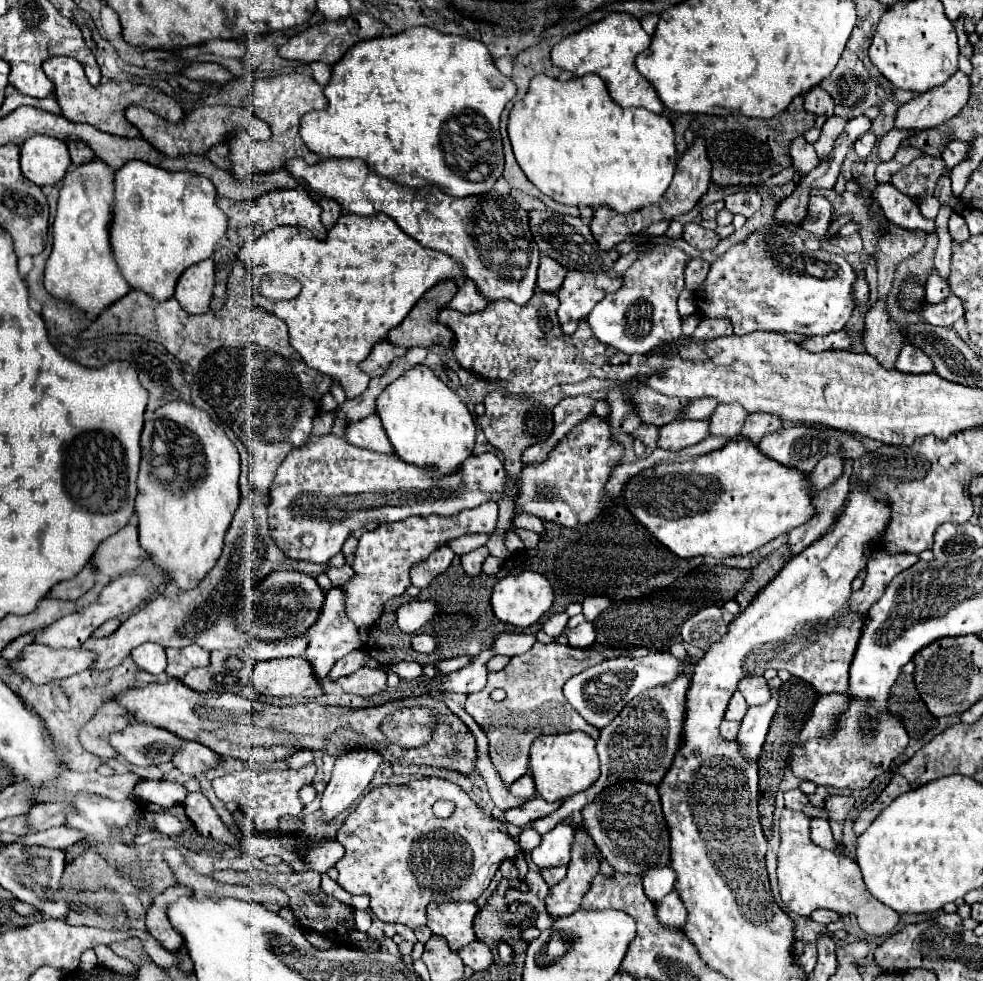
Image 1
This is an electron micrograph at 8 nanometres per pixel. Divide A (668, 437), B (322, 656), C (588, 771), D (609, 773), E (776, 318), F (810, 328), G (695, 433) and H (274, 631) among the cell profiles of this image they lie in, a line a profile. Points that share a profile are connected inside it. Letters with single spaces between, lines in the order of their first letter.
A G
B
C
D
E F
H

